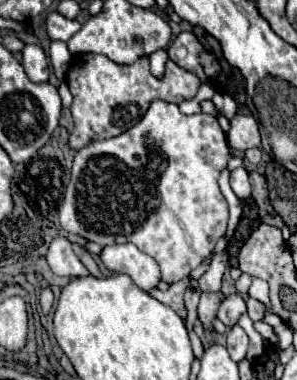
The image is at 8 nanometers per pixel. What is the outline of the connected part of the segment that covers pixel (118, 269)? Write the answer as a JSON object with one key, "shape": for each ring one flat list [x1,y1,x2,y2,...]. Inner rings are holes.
{"shape":[[133,243,105,247,101,251,101,261,109,271,129,275,133,283,143,291,153,289,161,279,157,261,147,253,139,251]]}

